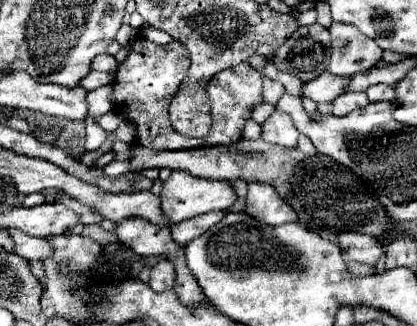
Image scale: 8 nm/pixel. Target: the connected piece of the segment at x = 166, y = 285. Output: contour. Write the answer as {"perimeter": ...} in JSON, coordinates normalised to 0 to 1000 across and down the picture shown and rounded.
{"perimeter":[[[381,801],[372,819],[362,819],[362,856],[357,856],[357,880],[376,899],[400,893],[415,880],[420,862],[420,831],[415,813],[405,801]]]}

